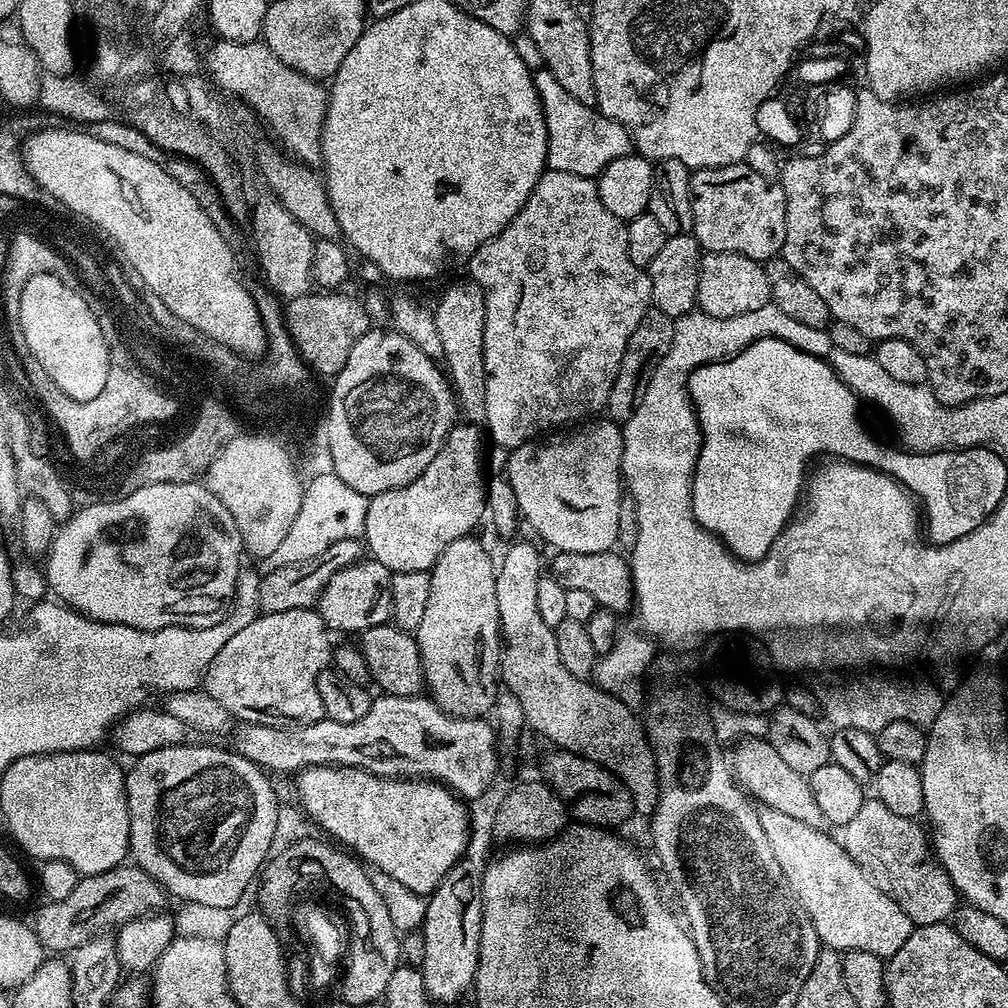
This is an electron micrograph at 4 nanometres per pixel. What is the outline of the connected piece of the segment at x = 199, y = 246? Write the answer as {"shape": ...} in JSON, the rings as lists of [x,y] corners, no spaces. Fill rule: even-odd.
{"shape":[[[44,127],[34,132],[22,144],[24,166],[34,181],[53,201],[65,204],[73,217],[101,228],[117,240],[122,254],[138,270],[142,281],[182,320],[208,335],[230,351],[245,356],[260,356],[268,348],[268,335],[262,326],[261,305],[248,293],[236,273],[238,259],[231,253],[225,239],[218,234],[199,200],[179,184],[158,159],[143,157],[110,142],[91,137],[76,128]]]}

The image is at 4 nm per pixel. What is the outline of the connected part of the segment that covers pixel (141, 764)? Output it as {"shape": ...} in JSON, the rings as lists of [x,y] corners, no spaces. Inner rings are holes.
{"shape":[[[189,742],[166,746],[162,750],[150,750],[150,754],[142,754],[131,761],[132,769],[129,767],[124,777],[124,789],[128,795],[128,813],[130,814],[130,842],[128,847],[135,867],[153,876],[169,897],[177,896],[180,899],[178,901],[190,904],[200,903],[209,910],[232,908],[243,898],[244,891],[252,884],[252,879],[254,879],[254,884],[258,873],[269,859],[272,852],[270,851],[272,839],[276,836],[276,823],[280,820],[280,812],[276,809],[276,794],[268,782],[269,777],[264,769],[254,762],[242,758],[236,751],[225,748],[211,748],[208,744]]]}

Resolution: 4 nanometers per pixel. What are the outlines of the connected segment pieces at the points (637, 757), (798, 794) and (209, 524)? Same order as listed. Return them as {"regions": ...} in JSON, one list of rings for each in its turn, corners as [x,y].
{"regions":[[[[520,540],[517,544],[512,544],[504,552],[504,557],[499,557],[496,564],[496,593],[498,594],[498,614],[500,615],[500,634],[502,637],[502,651],[500,653],[500,667],[498,669],[499,679],[502,684],[509,688],[515,698],[518,698],[518,703],[522,706],[522,714],[524,715],[525,725],[529,729],[531,727],[540,736],[545,736],[549,740],[549,745],[555,746],[557,749],[573,752],[579,756],[586,757],[590,762],[594,762],[598,766],[602,766],[610,774],[614,774],[624,783],[626,790],[630,790],[630,798],[632,799],[632,807],[637,813],[640,812],[644,818],[651,817],[652,812],[658,806],[658,770],[656,769],[656,756],[652,752],[652,743],[648,741],[648,733],[645,725],[635,716],[633,709],[629,705],[623,704],[618,698],[614,698],[610,693],[602,691],[596,687],[595,683],[579,680],[574,678],[574,674],[570,674],[570,670],[566,670],[562,666],[562,658],[558,658],[558,642],[556,641],[556,634],[553,628],[546,626],[546,622],[542,622],[542,616],[538,614],[538,582],[542,575],[540,569],[540,552],[528,540]]],[[[766,738],[748,739],[741,741],[734,749],[734,762],[732,761],[733,775],[736,783],[744,789],[745,793],[757,805],[779,810],[782,814],[790,814],[790,818],[798,818],[798,822],[806,822],[806,826],[823,829],[822,810],[810,791],[808,778],[797,771],[791,770],[774,750]]],[[[197,482],[193,487],[150,487],[148,489],[143,488],[141,491],[134,492],[134,494],[127,495],[124,498],[118,498],[116,501],[98,501],[96,503],[85,503],[85,508],[81,510],[73,511],[72,515],[67,520],[63,521],[57,527],[56,536],[52,539],[52,546],[46,553],[46,561],[48,560],[48,568],[46,567],[46,575],[48,578],[48,587],[53,597],[59,598],[67,607],[77,611],[82,616],[88,617],[89,620],[101,620],[103,624],[125,624],[126,626],[134,626],[138,630],[162,630],[163,628],[169,628],[170,626],[186,626],[187,628],[205,628],[206,626],[214,626],[218,622],[224,620],[224,616],[227,615],[229,605],[227,603],[231,601],[236,594],[236,583],[238,582],[238,570],[242,563],[242,549],[240,546],[240,535],[238,534],[238,526],[234,526],[234,518],[230,518],[230,510],[226,510],[226,506],[222,506],[222,502],[218,502],[218,498],[214,498],[214,494],[210,494],[210,490],[204,487],[203,483]]]]}

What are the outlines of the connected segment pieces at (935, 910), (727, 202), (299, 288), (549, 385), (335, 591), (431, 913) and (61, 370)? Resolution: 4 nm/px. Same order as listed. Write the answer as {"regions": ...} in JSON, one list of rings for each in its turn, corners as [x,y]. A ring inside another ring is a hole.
{"regions":[[[[875,798],[865,799],[862,810],[850,818],[838,832],[840,845],[858,862],[858,866],[878,886],[882,894],[894,898],[912,919],[913,925],[942,924],[958,907],[958,893],[952,879],[936,859],[930,836],[913,818],[894,814]]],[[[741,162],[731,164],[730,166],[718,166],[717,168],[698,168],[691,173],[692,181],[690,190],[692,191],[692,231],[691,235],[695,236],[696,241],[700,243],[701,249],[710,252],[737,252],[743,256],[749,256],[752,260],[766,261],[771,256],[781,255],[784,251],[786,242],[786,194],[784,188],[775,179],[767,180],[762,173],[756,168],[751,168],[751,163]]],[[[275,198],[260,200],[251,205],[252,230],[255,259],[260,259],[260,268],[264,271],[264,280],[283,298],[304,296],[313,287],[312,259],[314,258],[314,237],[311,232],[290,214]]],[[[546,170],[538,178],[526,206],[518,210],[516,217],[494,238],[490,238],[469,260],[466,261],[467,275],[485,292],[485,418],[492,440],[503,450],[511,450],[522,446],[527,440],[535,440],[549,430],[559,429],[567,420],[580,422],[607,405],[610,390],[614,386],[614,378],[618,378],[618,370],[622,366],[622,354],[626,354],[626,342],[630,342],[630,334],[634,334],[638,322],[647,314],[652,303],[652,287],[647,271],[634,262],[630,262],[630,254],[626,250],[626,224],[619,220],[606,206],[602,206],[602,198],[598,198],[598,186],[590,176],[566,174],[562,170]]],[[[371,558],[361,559],[358,564],[338,570],[338,574],[334,574],[330,582],[326,582],[320,595],[320,617],[333,633],[359,634],[370,630],[374,622],[389,623],[392,619],[392,577],[393,573],[389,572],[386,566],[382,566],[382,562]]],[[[465,864],[453,865],[426,900],[422,925],[424,949],[418,971],[422,974],[428,999],[437,1005],[452,1004],[464,995],[467,997],[476,976],[476,949],[480,946],[480,889],[477,873],[475,876]]],[[[46,274],[32,276],[20,295],[20,325],[30,354],[42,362],[50,378],[70,398],[86,402],[102,394],[108,373],[108,348],[95,317],[82,295]]]]}

